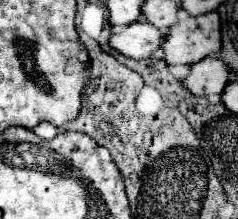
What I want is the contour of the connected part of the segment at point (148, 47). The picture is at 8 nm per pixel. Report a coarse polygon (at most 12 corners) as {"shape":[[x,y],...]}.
{"shape":[[141,19],[109,43],[131,59],[161,49],[163,31]]}

